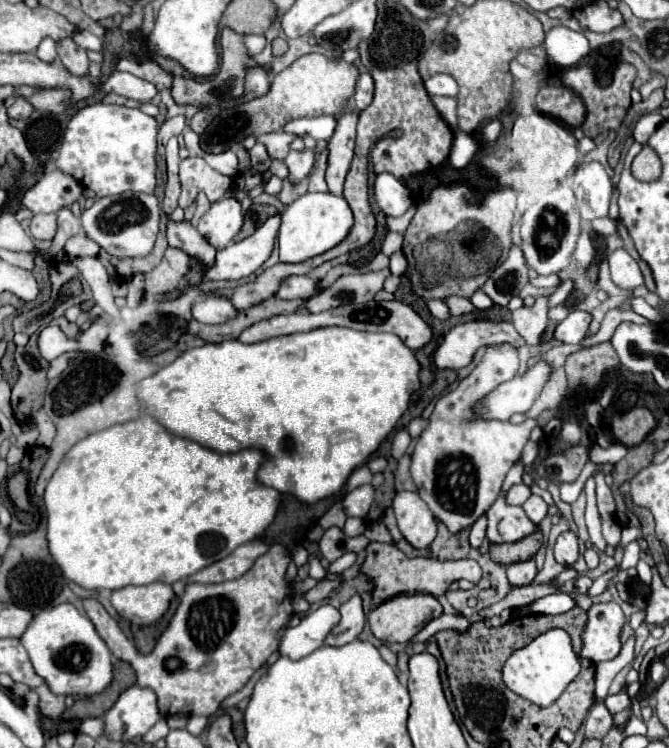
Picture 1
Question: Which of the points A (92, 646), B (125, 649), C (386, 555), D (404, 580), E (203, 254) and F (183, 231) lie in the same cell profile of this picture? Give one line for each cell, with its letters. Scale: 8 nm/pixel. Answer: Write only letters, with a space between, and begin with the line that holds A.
A
B
C D
E F

